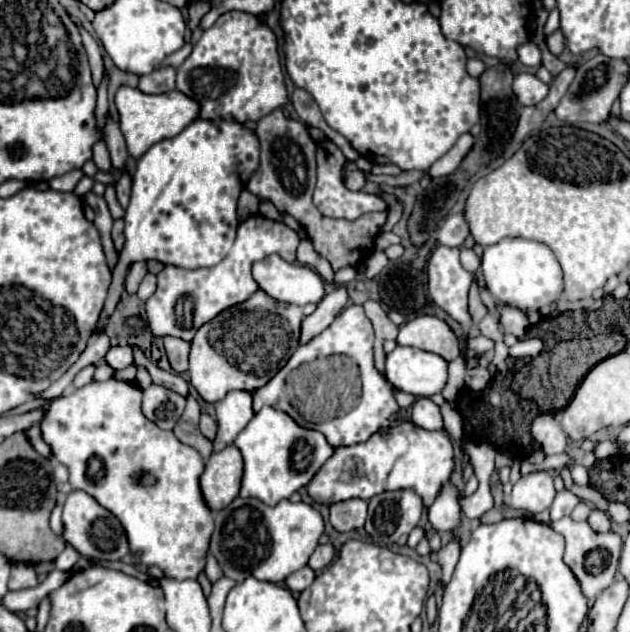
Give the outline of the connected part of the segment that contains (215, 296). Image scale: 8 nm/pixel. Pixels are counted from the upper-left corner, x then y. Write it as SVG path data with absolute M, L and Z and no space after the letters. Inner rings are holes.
M256 213L256 215L250 215L246 221L242 221L238 225L238 235L236 235L234 247L230 249L228 257L222 263L218 263L214 267L208 267L208 269L196 269L196 271L166 265L158 273L156 293L145 303L146 317L148 323L150 323L152 333L158 335L158 337L172 335L172 337L180 337L184 341L190 341L200 325L204 325L206 321L216 317L220 311L246 301L258 289L258 285L256 285L256 281L252 279L252 273L250 273L250 267L252 267L254 261L264 259L270 253L278 253L282 259L294 261L298 243L300 243L300 237L294 229L290 229L284 223L278 223L278 221L270 221L270 219L262 217L260 213ZM182 295L190 295L194 299L194 325L190 329L180 327L178 321L176 321L176 315L174 315L176 301Z

